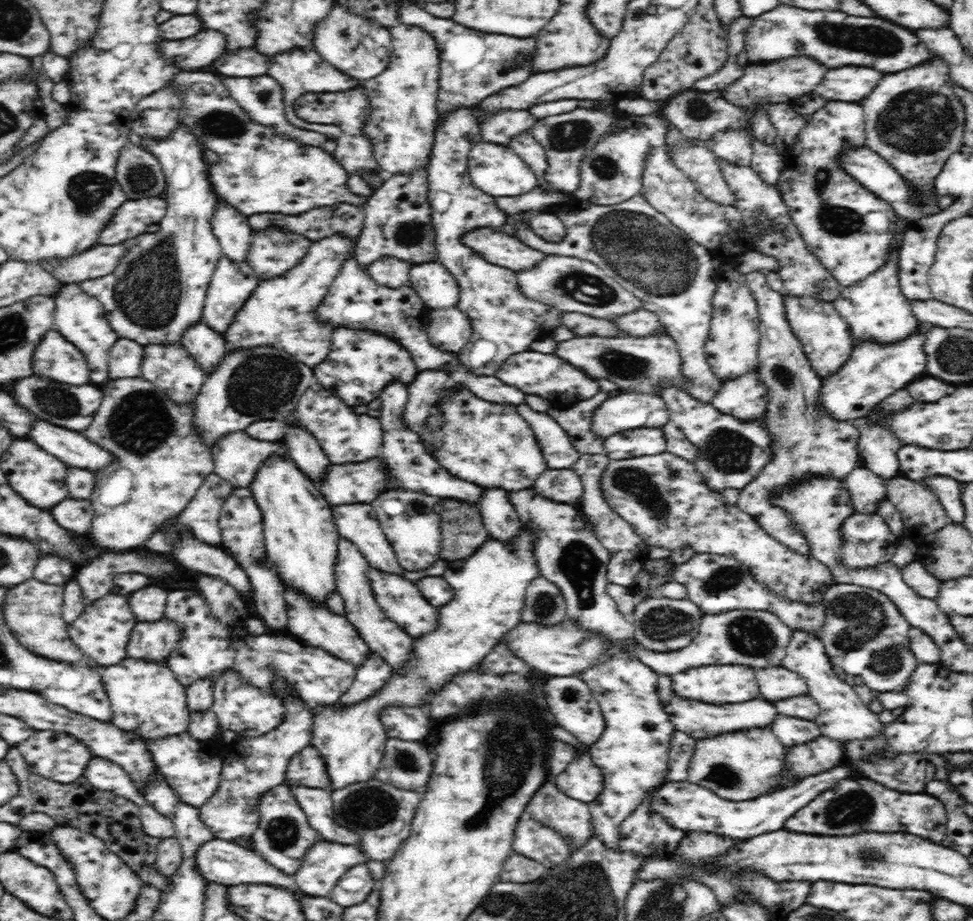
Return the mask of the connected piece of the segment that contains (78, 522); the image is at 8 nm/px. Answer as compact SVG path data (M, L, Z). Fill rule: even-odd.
M64 499L60 504L56 504L56 508L52 508L51 515L55 521L73 533L86 535L84 532L90 528L92 522L92 504L88 500L80 499Z

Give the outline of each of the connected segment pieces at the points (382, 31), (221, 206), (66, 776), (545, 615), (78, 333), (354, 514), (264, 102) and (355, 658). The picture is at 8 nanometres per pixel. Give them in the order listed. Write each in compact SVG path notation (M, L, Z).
M338 4L312 30L313 50L338 70L361 82L378 76L387 68L391 59L387 41L389 38L389 28L374 21L360 19Z
M220 200L216 204L216 210L210 224L223 254L232 262L246 261L253 232L249 217L243 216L235 208L232 208L232 205Z
M42 730L42 732L34 732L32 738L24 740L18 750L22 752L24 760L30 766L30 772L46 776L50 780L68 784L78 780L84 774L84 768L88 766L88 762L92 760L92 752L88 746L84 746L80 740L76 740L70 734L64 732L50 732L50 730Z
M542 574L528 583L525 593L520 622L554 626L566 619L566 601L560 589Z
M80 283L62 284L61 289L54 294L56 308L54 310L52 329L58 331L64 338L84 353L90 368L91 384L102 386L109 381L108 354L114 347L118 334L114 332L106 315L102 303L92 295L84 293Z
M350 503L343 505L331 505L334 524L336 525L336 530L340 533L340 536L356 545L358 550L372 568L377 568L382 572L386 573L399 573L400 576L411 580L416 583L418 580L424 577L442 577L446 568L448 568L448 563L444 559L437 560L433 562L428 568L424 570L419 570L414 573L406 572L404 568L400 566L397 561L394 549L384 534L380 522L378 522L378 517L374 512L371 504L368 503Z
M258 76L258 78L224 78L224 84L230 96L246 110L247 115L262 126L270 126L276 130L276 134L287 136L290 140L295 140L298 144L308 144L312 147L321 147L327 141L327 136L314 132L304 131L290 124L284 116L284 96L280 84L270 78L270 76Z
M283 582L282 585L284 585L284 600L288 602L287 633L311 647L321 648L322 650L333 654L340 660L347 660L350 664L353 664L356 667L362 666L362 664L366 662L366 658L368 658L372 652L369 650L369 646L364 642L364 639L360 638L356 628L345 616L340 616L337 613L330 611L326 603L316 604L315 602L308 602L308 600L306 600L307 596L301 594L301 592L289 588L289 586L286 588Z

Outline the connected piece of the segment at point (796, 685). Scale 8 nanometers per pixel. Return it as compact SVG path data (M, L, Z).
M778 666L758 668L756 680L760 686L760 694L770 702L790 698L790 696L802 696L808 692L804 680L798 674Z

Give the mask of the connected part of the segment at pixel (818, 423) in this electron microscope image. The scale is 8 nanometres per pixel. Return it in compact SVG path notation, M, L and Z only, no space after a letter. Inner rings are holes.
M764 271L746 273L744 279L746 279L746 285L750 287L750 291L756 299L756 305L758 305L760 340L757 354L757 372L760 375L760 381L766 385L766 389L769 391L768 410L766 410L763 418L766 419L766 422L764 422L765 429L771 436L772 456L764 465L764 468L754 477L754 480L750 484L746 484L746 488L742 488L736 506L742 512L748 513L756 519L756 522L760 523L764 531L778 542L802 556L811 556L808 539L792 525L790 515L786 515L786 511L782 507L778 507L770 501L770 496L776 495L787 487L797 486L808 476L831 476L843 480L845 476L848 476L852 470L859 466L860 456L857 447L859 430L851 422L839 422L824 412L822 408L816 408L822 391L823 380L812 370L810 361L808 361L806 353L803 352L802 343L794 335L792 327L786 319L784 294L774 291L766 283Z

